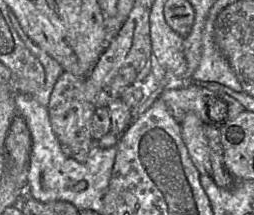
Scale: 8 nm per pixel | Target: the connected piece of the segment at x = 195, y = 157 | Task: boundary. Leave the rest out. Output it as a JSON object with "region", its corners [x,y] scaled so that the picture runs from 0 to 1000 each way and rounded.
{"region":[[[732,530],[713,581],[713,633],[744,726],[791,819],[831,819],[835,781],[819,651],[803,619],[803,572],[776,530]]]}

